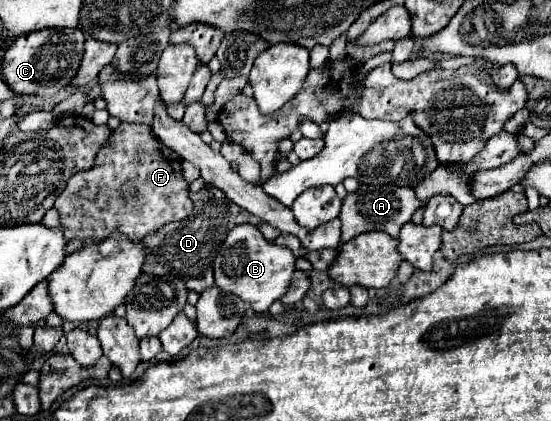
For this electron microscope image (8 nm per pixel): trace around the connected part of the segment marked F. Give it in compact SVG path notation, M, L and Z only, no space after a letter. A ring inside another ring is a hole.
M122 122L96 154L94 166L90 170L82 170L74 174L66 188L56 198L56 210L60 214L60 224L66 240L72 238L88 238L88 240L104 240L112 232L120 232L130 240L138 242L146 234L158 230L160 226L176 220L184 220L192 212L192 200L188 182L182 176L182 158L156 140L150 126L144 124L126 124Z

